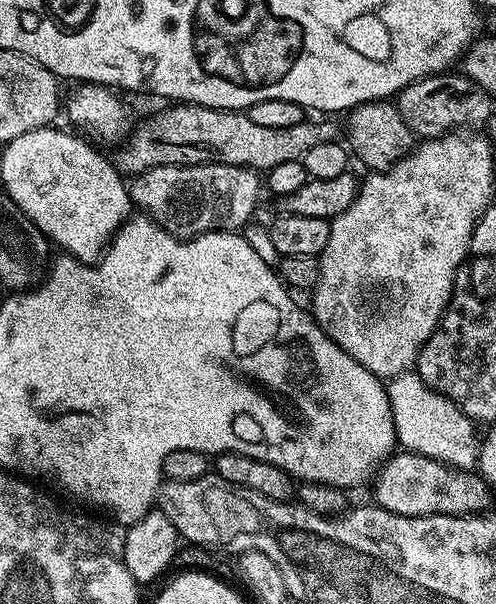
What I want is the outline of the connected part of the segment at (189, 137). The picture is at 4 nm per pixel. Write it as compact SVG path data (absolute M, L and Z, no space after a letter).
M176 102L163 112L148 114L144 123L134 128L125 142L118 148L117 166L120 172L134 177L151 167L165 165L182 165L184 163L224 163L225 165L241 165L254 167L260 173L271 170L273 165L282 165L284 161L300 161L309 149L322 143L333 143L340 138L341 127L334 123L334 118L327 117L324 123L304 121L297 125L289 125L289 129L268 129L266 125L256 125L243 111L222 111L212 107L199 107L195 103Z

